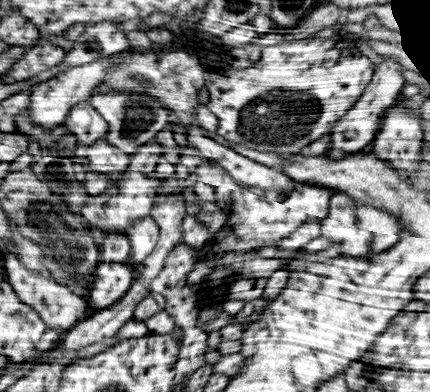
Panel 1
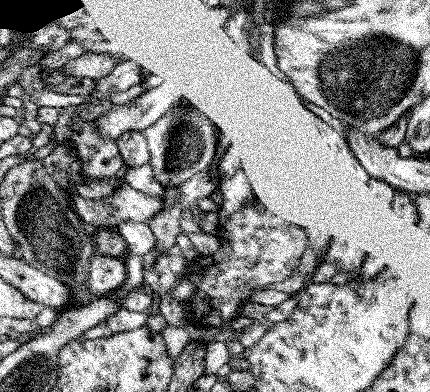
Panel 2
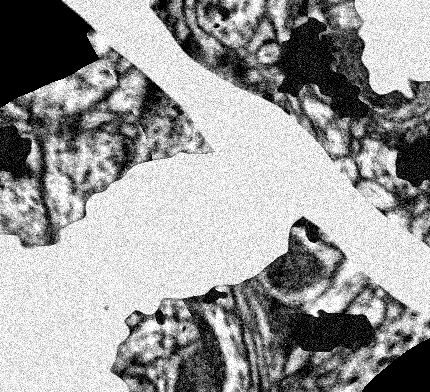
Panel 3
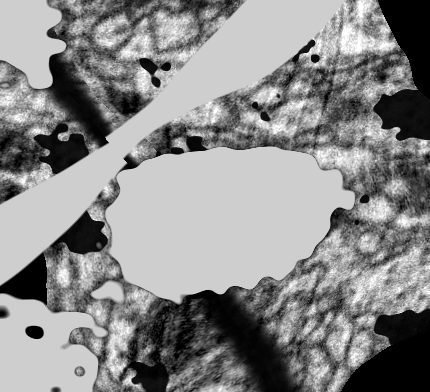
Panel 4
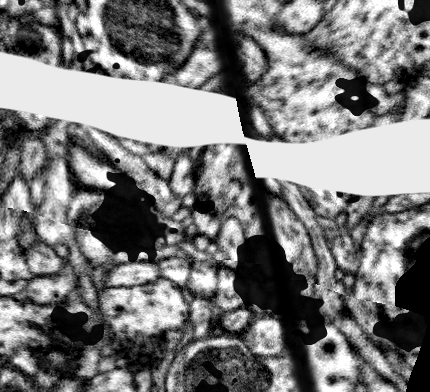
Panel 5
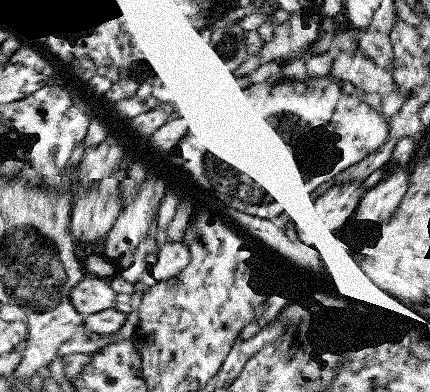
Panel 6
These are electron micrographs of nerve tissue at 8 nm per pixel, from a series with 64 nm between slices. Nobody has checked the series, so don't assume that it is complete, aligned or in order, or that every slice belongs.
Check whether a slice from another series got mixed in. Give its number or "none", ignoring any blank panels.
4

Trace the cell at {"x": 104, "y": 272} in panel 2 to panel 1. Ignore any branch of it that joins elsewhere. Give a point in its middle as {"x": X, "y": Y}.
{"x": 111, "y": 281}

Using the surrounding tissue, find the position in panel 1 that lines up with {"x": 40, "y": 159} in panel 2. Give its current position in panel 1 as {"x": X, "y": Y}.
{"x": 36, "y": 166}

